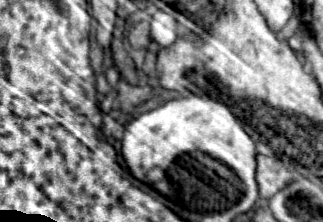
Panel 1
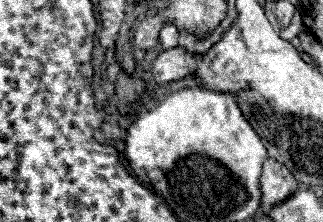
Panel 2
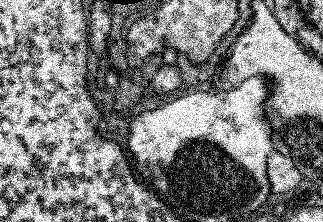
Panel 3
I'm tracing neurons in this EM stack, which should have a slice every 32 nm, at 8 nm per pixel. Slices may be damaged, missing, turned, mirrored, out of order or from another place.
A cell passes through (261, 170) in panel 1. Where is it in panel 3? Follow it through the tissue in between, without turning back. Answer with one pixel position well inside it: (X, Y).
(285, 177)

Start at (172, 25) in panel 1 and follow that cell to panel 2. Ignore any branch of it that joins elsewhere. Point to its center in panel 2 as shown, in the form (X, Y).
(169, 37)

